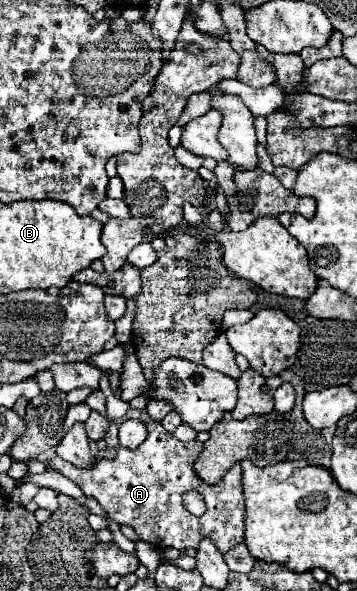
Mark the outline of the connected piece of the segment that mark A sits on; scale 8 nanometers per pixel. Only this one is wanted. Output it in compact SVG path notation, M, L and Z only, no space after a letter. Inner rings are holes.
M129 410L125 414L125 420L129 418L137 418L147 426L147 438L139 448L129 450L119 444L117 426L123 422L123 418L119 418L109 424L109 430L105 434L107 446L117 450L115 458L101 458L91 468L77 468L69 462L63 462L63 458L55 456L51 462L47 462L47 468L65 474L87 496L93 496L111 520L115 520L121 526L131 526L145 542L149 542L157 550L165 550L169 546L179 550L197 550L199 542L203 538L209 538L217 546L217 550L225 554L233 546L241 544L245 530L245 496L241 484L241 464L235 464L217 484L205 484L193 468L203 448L201 442L179 442L161 426L161 422L145 422L145 410ZM189 490L197 490L207 504L207 512L199 518L187 512L183 506L181 496Z

